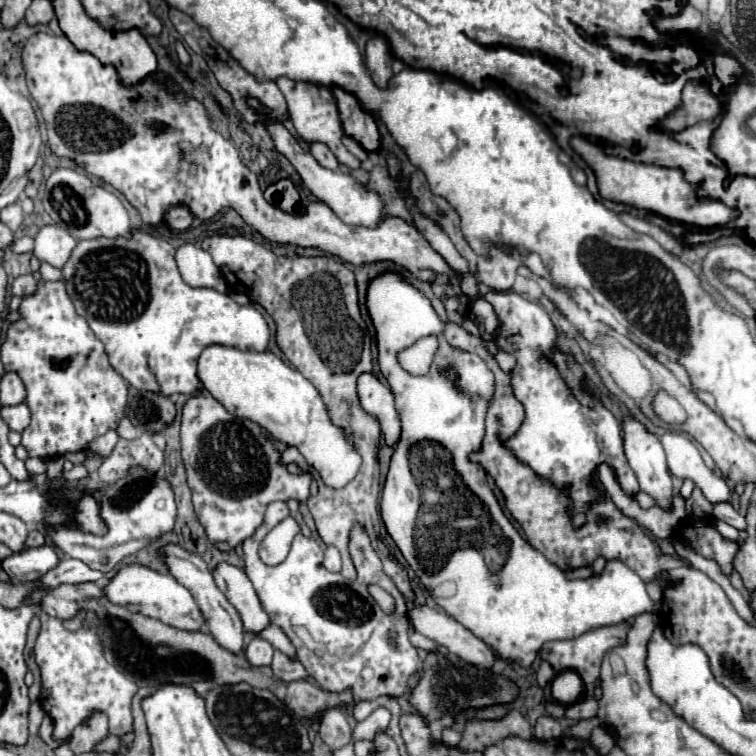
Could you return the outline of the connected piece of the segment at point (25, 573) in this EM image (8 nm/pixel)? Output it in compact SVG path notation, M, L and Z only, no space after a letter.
M44 545L38 549L22 549L20 553L12 553L2 561L2 569L10 575L12 581L30 583L38 581L48 569L54 569L60 563L60 557L54 547Z

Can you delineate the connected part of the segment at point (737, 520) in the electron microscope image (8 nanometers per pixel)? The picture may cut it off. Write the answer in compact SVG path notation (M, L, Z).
M720 501L712 505L712 515L714 519L722 519L726 523L730 523L736 529L746 529L746 519L732 507L730 501Z

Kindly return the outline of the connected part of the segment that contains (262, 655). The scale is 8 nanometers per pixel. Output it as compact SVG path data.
M254 637L254 639L248 643L246 651L244 651L246 659L248 659L250 665L254 665L254 667L270 665L270 663L272 663L272 653L274 653L274 647L272 647L268 641L260 639L260 637Z

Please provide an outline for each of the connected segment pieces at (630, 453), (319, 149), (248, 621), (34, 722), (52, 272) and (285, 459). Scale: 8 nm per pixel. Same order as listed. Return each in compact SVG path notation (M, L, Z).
M624 415L622 419L622 429L624 429L624 449L626 449L626 459L632 467L632 471L638 477L640 489L646 491L648 495L652 495L656 499L656 505L660 507L670 507L670 499L672 499L672 477L666 465L666 457L664 457L664 449L660 439L650 433L646 429L644 423L640 423L636 417L632 415Z
M280 77L276 81L276 85L280 87L280 91L286 97L288 103L288 115L298 131L298 135L308 143L308 141L320 141L320 143L310 143L308 149L312 153L312 157L326 169L338 169L340 165L346 165L348 169L358 169L360 161L342 145L342 137L344 137L344 129L342 129L342 121L340 121L340 113L338 113L338 105L334 99L334 93L328 87L322 85L312 85L312 83L302 83L302 81L292 81L288 77Z
M220 563L214 569L214 579L216 579L216 585L220 585L220 591L236 607L236 611L242 619L242 625L244 625L244 633L258 635L272 623L268 613L264 611L250 579L246 577L246 573L242 569L228 565L228 563Z
M34 701L30 705L30 711L28 711L28 721L30 721L30 735L36 735L40 723L42 723L42 717L44 717L44 709L40 707L38 701Z
M42 263L40 265L40 275L42 275L44 281L58 281L58 279L62 279L60 269L56 269L56 267L48 265L48 263Z
M288 447L284 453L282 453L282 463L288 465L288 463L296 463L304 473L312 473L310 465L304 461L304 457L298 453L296 447Z

